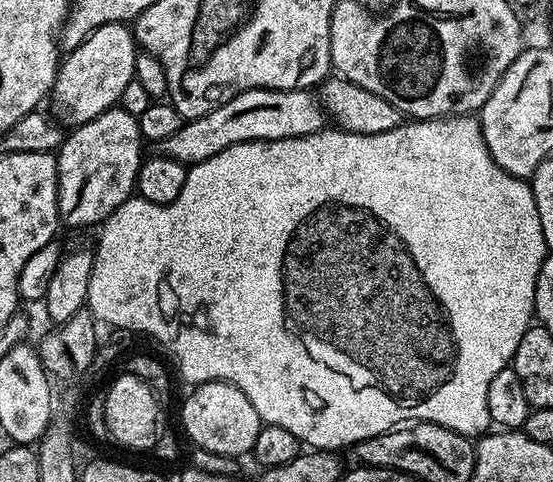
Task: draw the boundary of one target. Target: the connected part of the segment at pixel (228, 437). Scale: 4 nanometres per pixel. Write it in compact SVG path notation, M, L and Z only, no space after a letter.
M199 382L193 387L194 390L182 402L182 426L186 429L186 434L195 443L197 449L207 450L208 452L220 452L220 456L241 459L242 454L249 455L256 444L256 436L260 428L264 425L258 417L256 408L252 408L252 400L227 382Z

